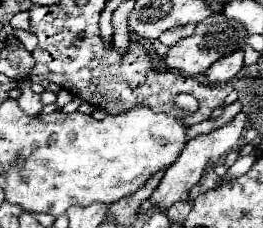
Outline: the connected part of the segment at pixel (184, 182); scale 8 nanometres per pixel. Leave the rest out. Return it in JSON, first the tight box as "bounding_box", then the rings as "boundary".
{"bounding_box":[149,111,247,209],"boundary":[[[241,111],[227,125],[223,125],[223,127],[211,131],[211,133],[193,137],[189,141],[189,145],[185,145],[181,157],[177,157],[177,161],[165,171],[165,175],[159,181],[159,187],[151,193],[149,201],[153,203],[153,207],[157,207],[157,209],[169,209],[175,201],[185,201],[189,197],[191,187],[197,185],[199,179],[205,175],[205,169],[207,167],[213,167],[217,161],[221,161],[221,157],[225,157],[229,151],[233,151],[239,145],[237,141],[241,139],[241,133],[245,129],[245,123],[247,123],[247,113]]]}

